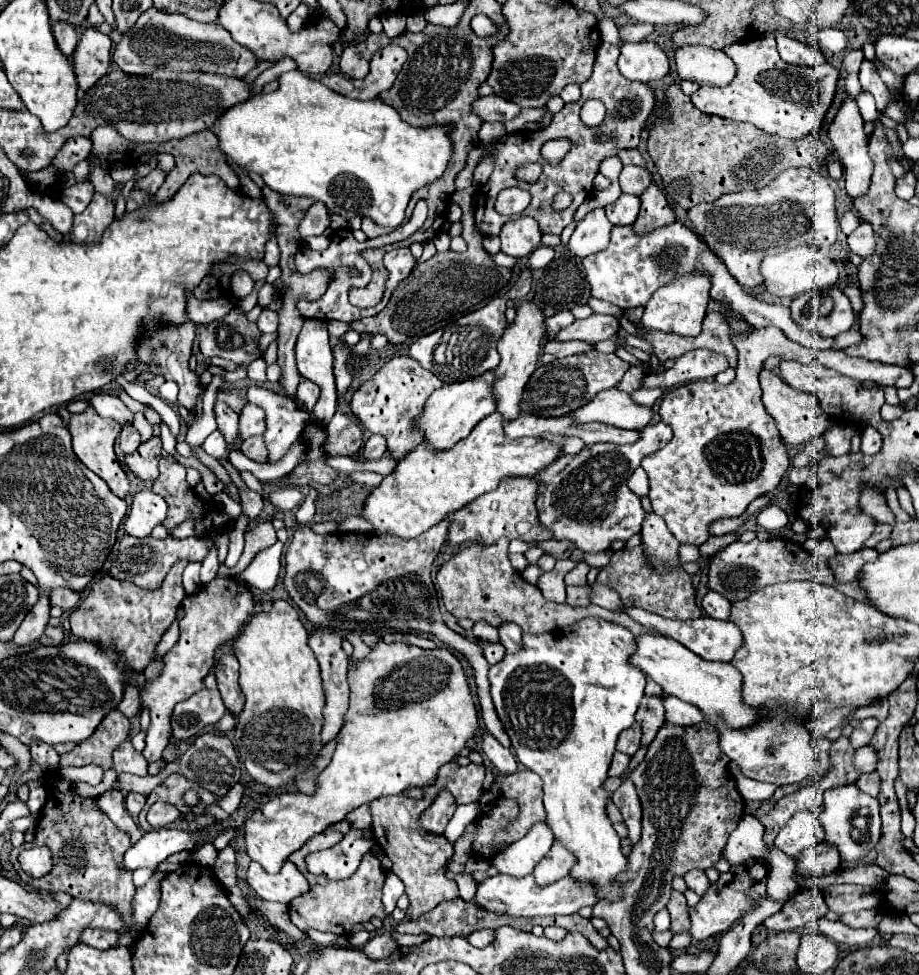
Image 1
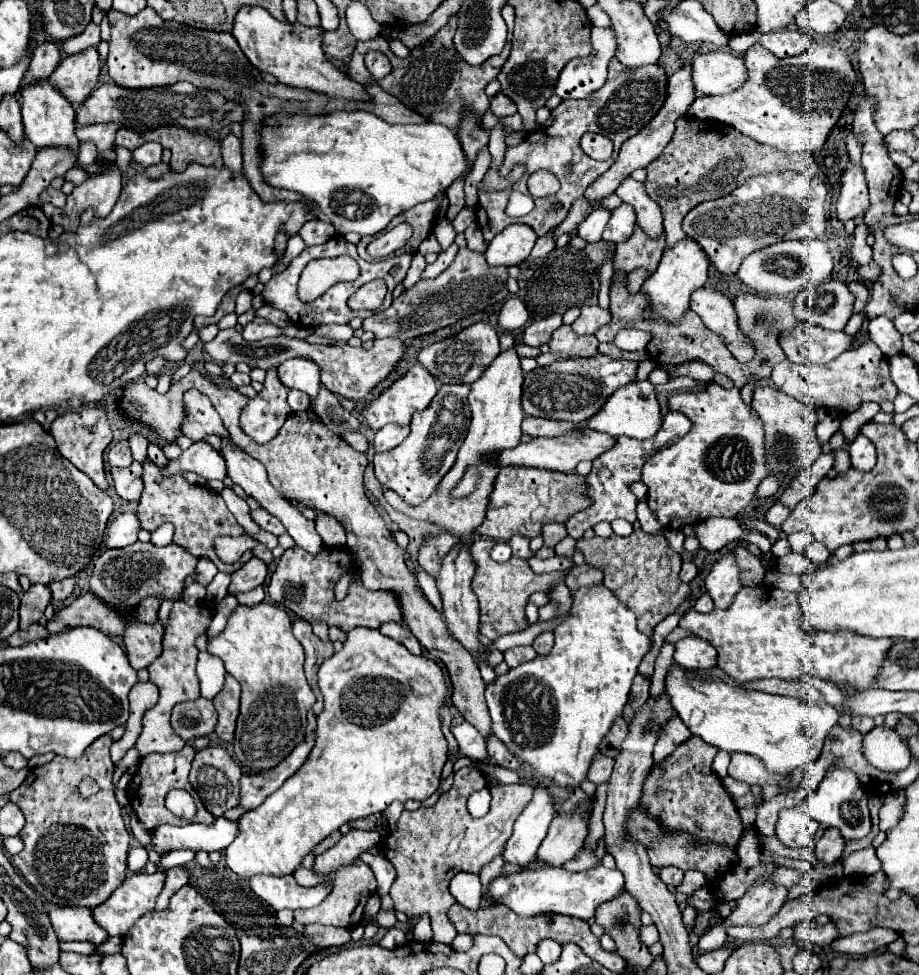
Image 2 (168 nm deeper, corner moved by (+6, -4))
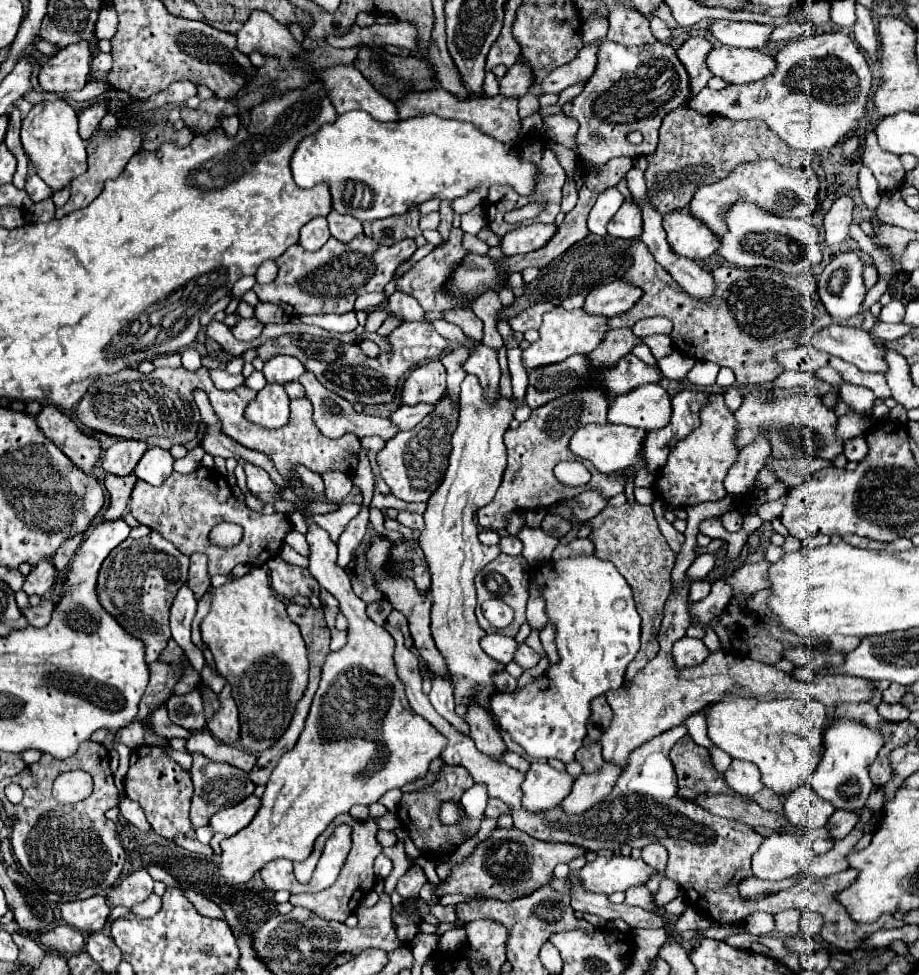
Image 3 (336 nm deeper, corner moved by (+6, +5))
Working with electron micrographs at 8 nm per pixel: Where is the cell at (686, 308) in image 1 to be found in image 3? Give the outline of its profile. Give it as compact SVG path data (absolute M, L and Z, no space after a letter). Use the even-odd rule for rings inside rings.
M689 208L663 214L663 228L673 252L691 260L703 260L719 248L717 236L689 214Z

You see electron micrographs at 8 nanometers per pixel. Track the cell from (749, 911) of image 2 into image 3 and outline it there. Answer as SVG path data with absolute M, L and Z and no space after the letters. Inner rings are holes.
M771 834L753 854L753 876L785 880L803 872L813 858L811 838L801 834Z

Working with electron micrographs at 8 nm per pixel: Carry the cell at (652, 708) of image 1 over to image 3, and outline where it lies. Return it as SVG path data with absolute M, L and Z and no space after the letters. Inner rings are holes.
M625 502L619 508L607 506L589 522L593 526L589 540L595 544L595 556L609 560L617 566L617 570L633 590L635 608L641 616L641 650L637 652L625 674L625 680L631 680L659 652L657 634L663 618L663 604L671 592L671 570L675 554L659 532L651 506L639 502Z

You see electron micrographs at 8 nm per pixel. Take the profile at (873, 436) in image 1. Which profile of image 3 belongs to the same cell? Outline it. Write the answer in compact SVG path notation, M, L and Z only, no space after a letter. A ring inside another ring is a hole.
M857 436L857 438L849 438L845 442L845 456L849 462L861 462L865 456L867 456L869 448L867 448L867 442L865 442L865 436Z

